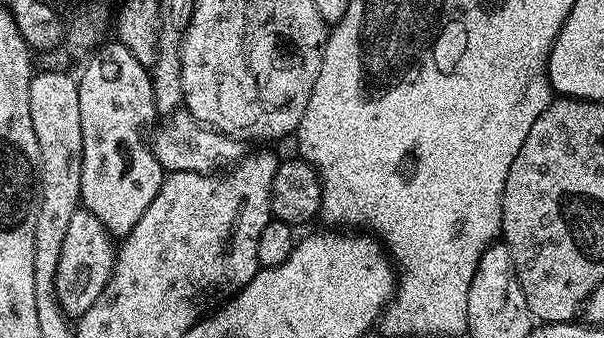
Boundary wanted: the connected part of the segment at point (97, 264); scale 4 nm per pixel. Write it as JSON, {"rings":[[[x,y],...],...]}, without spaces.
{"rings":[[[80,207],[68,222],[64,248],[60,250],[60,267],[56,269],[56,295],[67,317],[77,319],[96,303],[114,270],[116,245],[109,231],[84,207]]]}

